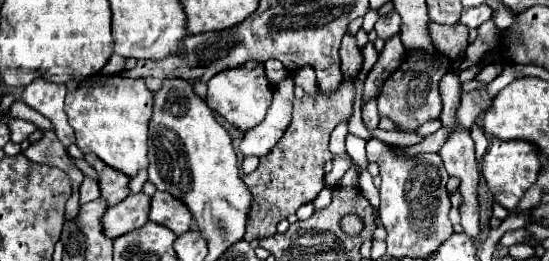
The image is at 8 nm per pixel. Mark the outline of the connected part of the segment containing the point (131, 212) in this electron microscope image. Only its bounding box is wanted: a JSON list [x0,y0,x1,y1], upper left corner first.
[102,192,150,240]

